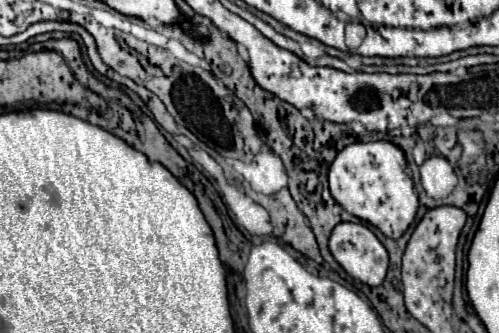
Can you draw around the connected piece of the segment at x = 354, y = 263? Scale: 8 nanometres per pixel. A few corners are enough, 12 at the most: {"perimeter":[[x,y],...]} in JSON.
{"perimeter":[[364,224],[332,230],[330,252],[354,278],[380,286],[388,252]]}

